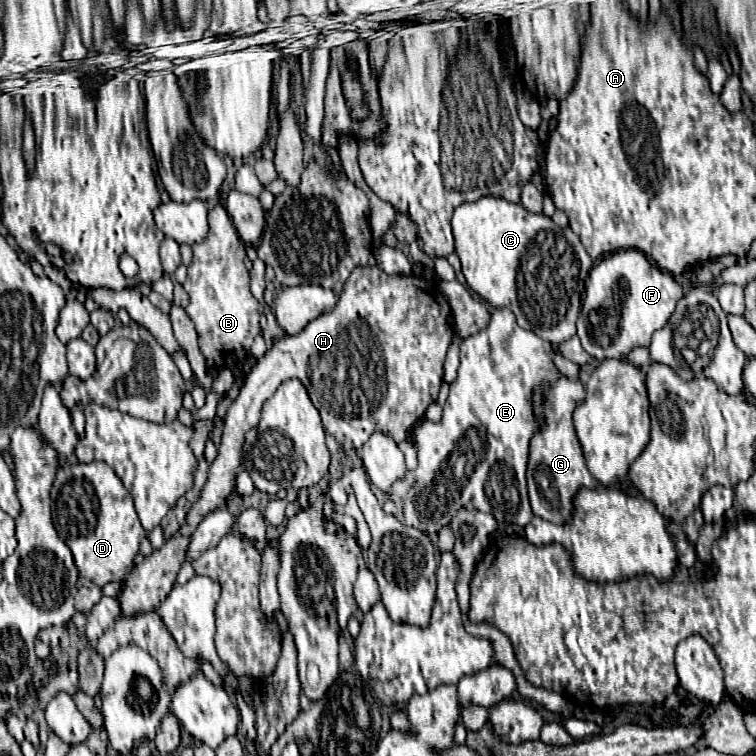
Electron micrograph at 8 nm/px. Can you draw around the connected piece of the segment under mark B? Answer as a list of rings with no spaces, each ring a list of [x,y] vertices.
[[[217,204],[209,212],[209,234],[207,234],[205,242],[193,244],[193,260],[189,264],[187,280],[183,284],[183,288],[189,294],[189,306],[185,308],[185,312],[189,314],[191,322],[195,324],[199,350],[205,356],[207,368],[211,372],[217,372],[221,368],[233,368],[233,366],[241,364],[247,358],[255,336],[259,334],[259,314],[263,310],[263,304],[259,304],[249,290],[249,272],[247,272],[243,260],[245,260],[245,246],[235,230],[229,214],[225,212],[225,208],[221,204]]]

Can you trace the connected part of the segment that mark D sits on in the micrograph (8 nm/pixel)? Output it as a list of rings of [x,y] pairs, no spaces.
[[[105,462],[61,466],[51,488],[51,510],[55,530],[71,548],[75,566],[83,578],[89,578],[99,588],[103,588],[107,582],[121,582],[125,578],[125,574],[133,566],[133,558],[139,554],[139,542],[145,536],[145,530],[137,518],[131,494],[125,490],[117,474]]]

